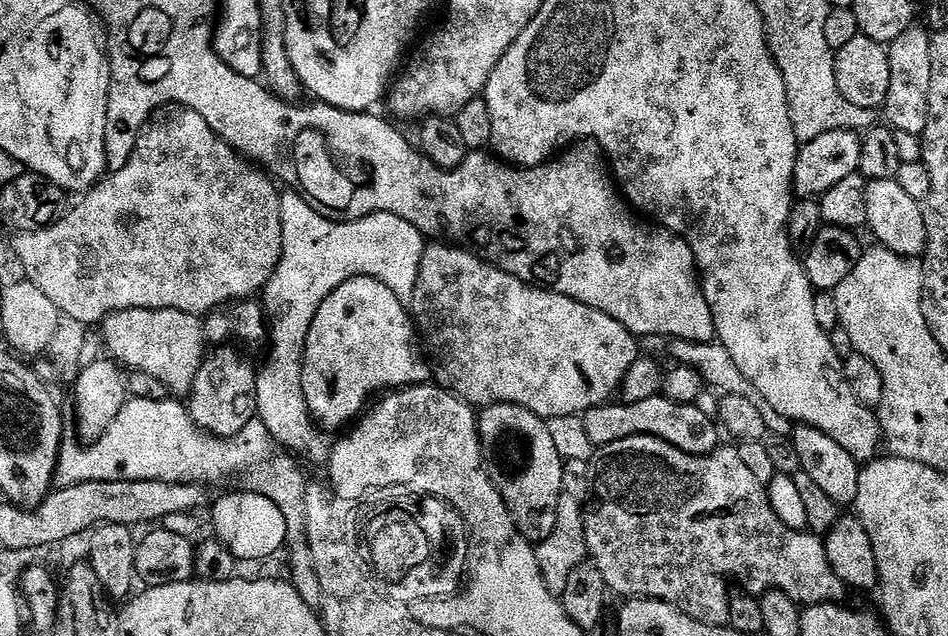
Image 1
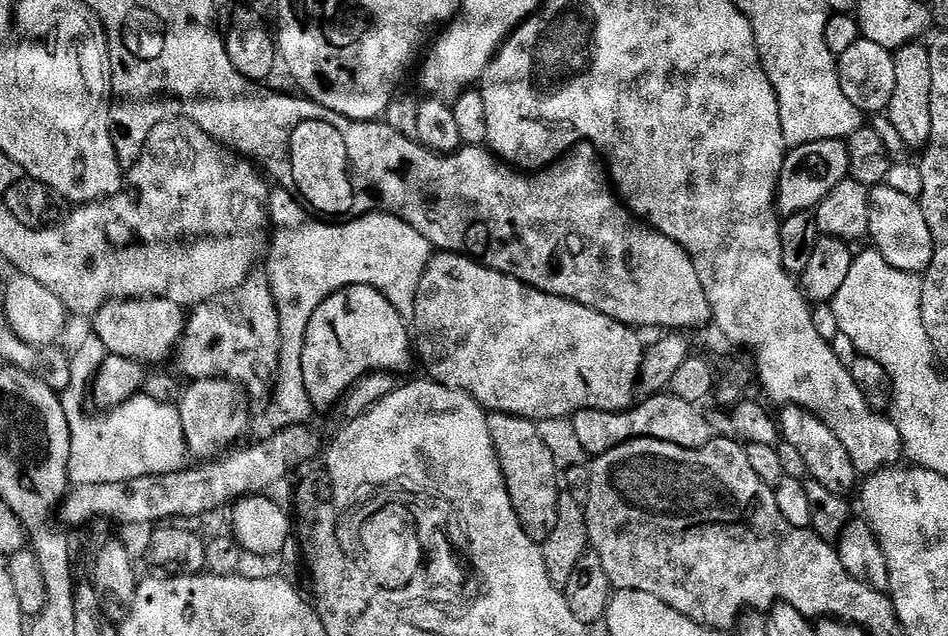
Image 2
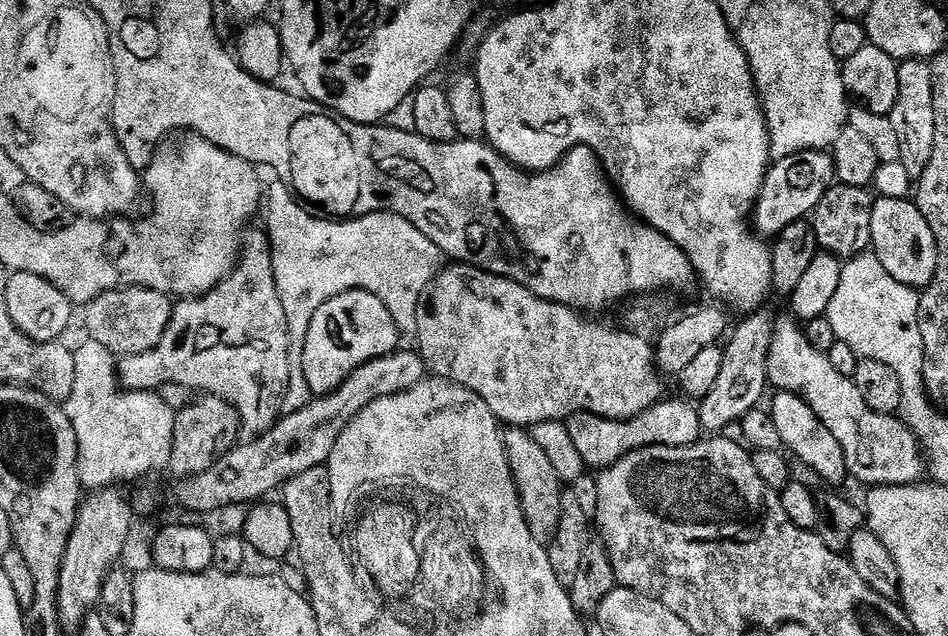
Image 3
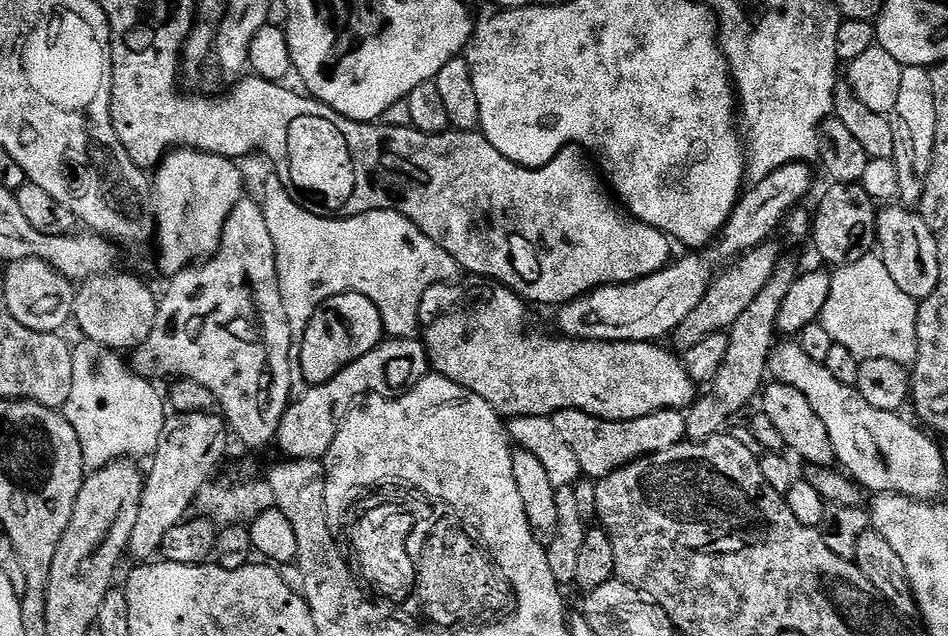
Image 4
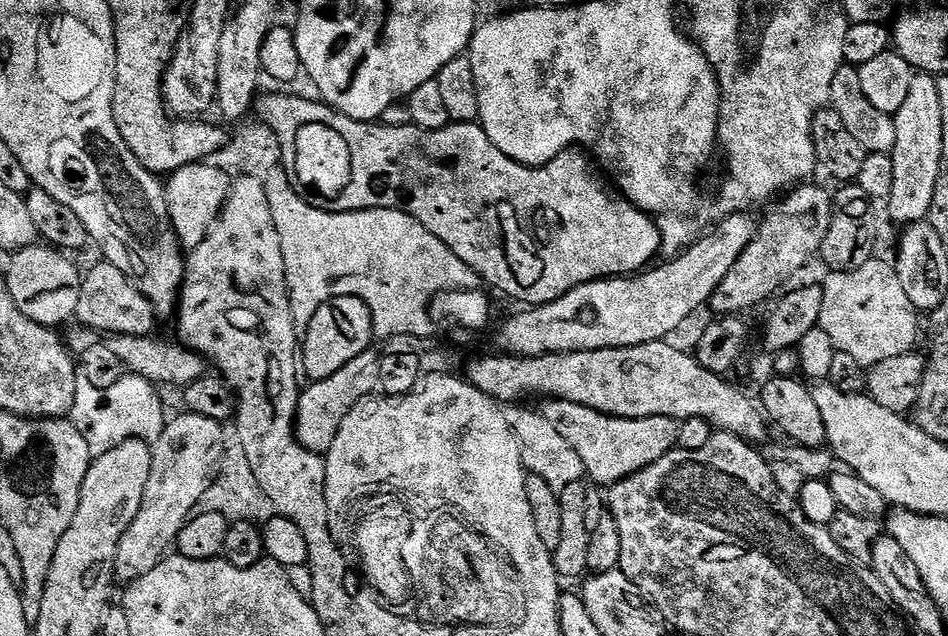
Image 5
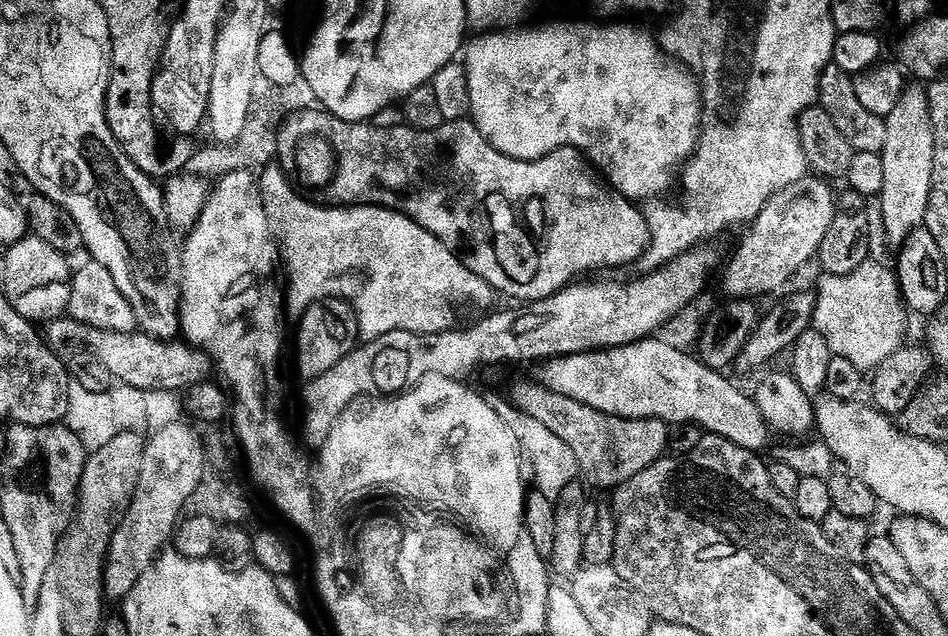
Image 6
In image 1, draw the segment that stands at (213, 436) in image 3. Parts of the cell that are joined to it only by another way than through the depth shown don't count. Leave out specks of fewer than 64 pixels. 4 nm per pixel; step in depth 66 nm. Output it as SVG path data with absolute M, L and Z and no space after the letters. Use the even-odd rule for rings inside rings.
M232 346L205 359L194 378L192 391L186 397L186 407L193 423L209 436L237 436L256 416L257 369L251 368Z

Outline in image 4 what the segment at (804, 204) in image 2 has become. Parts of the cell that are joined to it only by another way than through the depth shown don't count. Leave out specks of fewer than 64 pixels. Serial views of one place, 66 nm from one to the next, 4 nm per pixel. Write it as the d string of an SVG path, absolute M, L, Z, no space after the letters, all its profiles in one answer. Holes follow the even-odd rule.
M808 162L787 164L774 170L774 174L755 181L751 185L753 188L749 187L736 203L728 225L699 254L684 254L688 256L669 263L660 272L643 276L641 280L629 284L608 284L585 296L579 296L557 311L560 312L556 316L556 324L560 327L557 329L569 340L660 342L663 336L671 337L676 327L687 318L690 310L694 310L694 306L698 306L698 302L702 302L708 292L714 279L712 268L723 269L745 252L751 252L759 244L775 237L772 235L776 227L785 223L789 213L803 201L800 199L811 190L812 167Z

